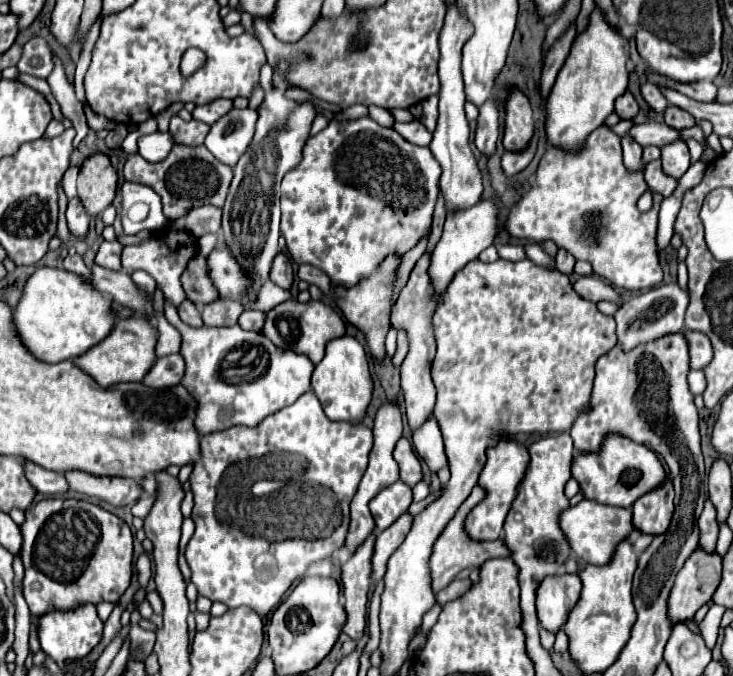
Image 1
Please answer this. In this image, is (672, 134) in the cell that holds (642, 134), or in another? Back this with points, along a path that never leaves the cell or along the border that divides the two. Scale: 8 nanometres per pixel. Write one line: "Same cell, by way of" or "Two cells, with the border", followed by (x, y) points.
Same cell, by way of (657, 132)

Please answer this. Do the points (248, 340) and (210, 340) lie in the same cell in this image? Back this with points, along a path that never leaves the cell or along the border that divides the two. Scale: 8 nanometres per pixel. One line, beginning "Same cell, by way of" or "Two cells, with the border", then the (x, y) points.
Same cell, by way of (231, 337)

